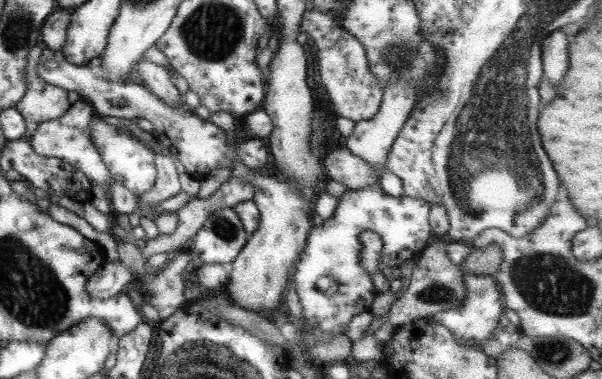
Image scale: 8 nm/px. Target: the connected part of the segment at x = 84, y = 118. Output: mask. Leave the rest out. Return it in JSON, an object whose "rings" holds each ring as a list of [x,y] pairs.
{"rings":[[[81,99],[74,102],[69,106],[69,110],[66,110],[63,116],[60,116],[57,120],[48,120],[38,125],[38,128],[30,136],[31,149],[40,156],[58,158],[74,165],[86,175],[86,179],[90,179],[92,185],[102,185],[110,202],[109,206],[112,214],[132,214],[132,212],[140,210],[140,207],[138,207],[140,197],[130,193],[128,189],[110,176],[109,170],[100,158],[100,153],[92,145],[90,135],[88,135],[88,125],[90,125],[94,116],[96,116],[95,110],[85,100]]]}

